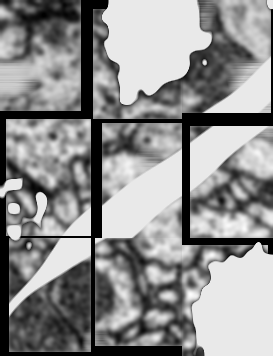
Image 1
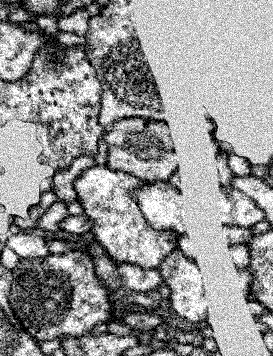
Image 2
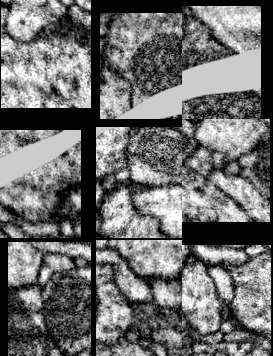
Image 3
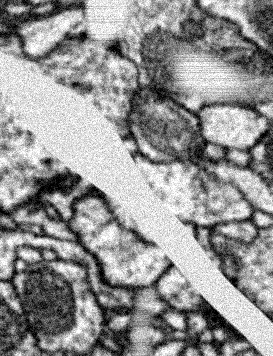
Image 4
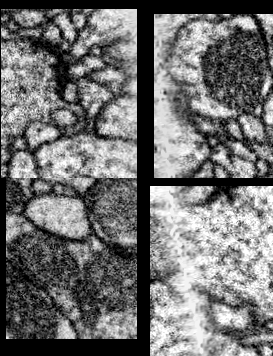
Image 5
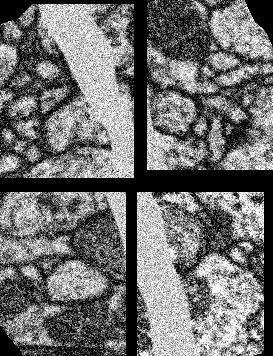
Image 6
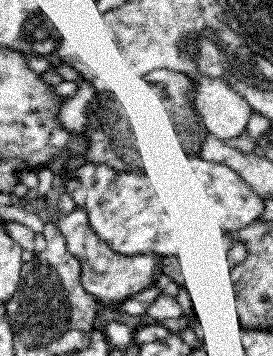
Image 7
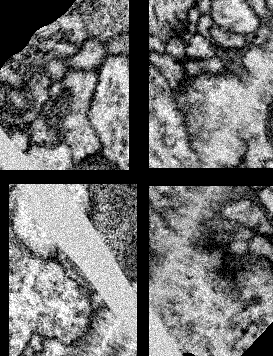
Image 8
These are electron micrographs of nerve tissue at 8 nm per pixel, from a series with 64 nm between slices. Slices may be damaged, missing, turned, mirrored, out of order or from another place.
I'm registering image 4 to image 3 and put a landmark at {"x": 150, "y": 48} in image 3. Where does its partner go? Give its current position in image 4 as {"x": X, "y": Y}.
{"x": 151, "y": 37}

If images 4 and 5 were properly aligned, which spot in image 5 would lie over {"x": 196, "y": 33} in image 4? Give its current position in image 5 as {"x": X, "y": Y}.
{"x": 82, "y": 309}

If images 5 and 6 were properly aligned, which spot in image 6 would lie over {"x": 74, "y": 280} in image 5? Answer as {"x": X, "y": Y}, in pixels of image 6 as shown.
{"x": 119, "y": 325}

